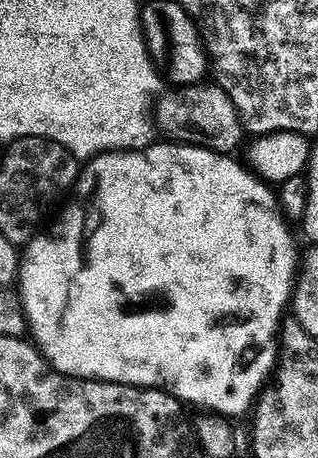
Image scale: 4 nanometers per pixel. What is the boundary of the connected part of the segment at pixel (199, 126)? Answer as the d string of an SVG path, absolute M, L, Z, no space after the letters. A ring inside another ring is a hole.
M217 83L206 84L178 85L170 87L174 89L168 90L166 94L163 92L152 105L153 124L157 132L159 129L166 136L163 138L171 142L205 145L218 153L233 154L233 149L241 143L242 137L244 138L242 121L238 118L236 107L226 90Z

